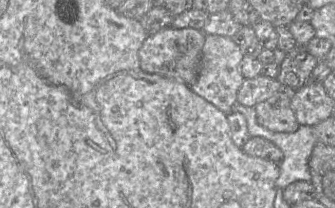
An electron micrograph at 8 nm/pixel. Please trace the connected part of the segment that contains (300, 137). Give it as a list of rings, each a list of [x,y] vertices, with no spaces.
[[[236,102],[232,112],[244,115],[250,136],[264,137],[283,152],[280,175],[276,180],[277,188],[284,189],[295,181],[311,182],[309,159],[313,147],[318,142],[314,126],[300,125],[298,130],[293,133],[272,132],[258,124],[255,107]]]

